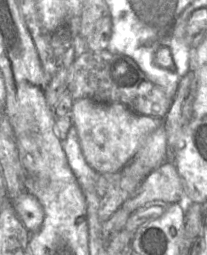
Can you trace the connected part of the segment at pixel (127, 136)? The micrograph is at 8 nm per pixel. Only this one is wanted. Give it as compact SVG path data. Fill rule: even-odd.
M88 98L74 100L70 115L84 159L99 174L122 170L133 159L145 138L164 121L163 118L137 114L120 103L100 103Z

